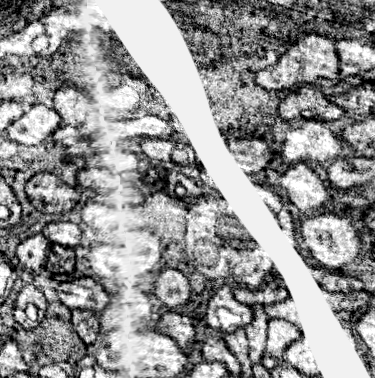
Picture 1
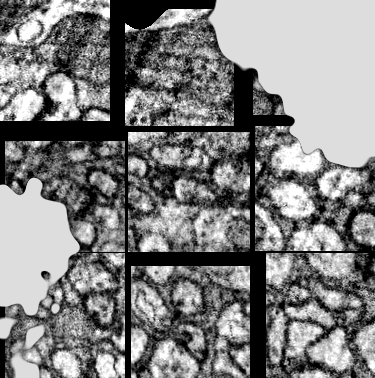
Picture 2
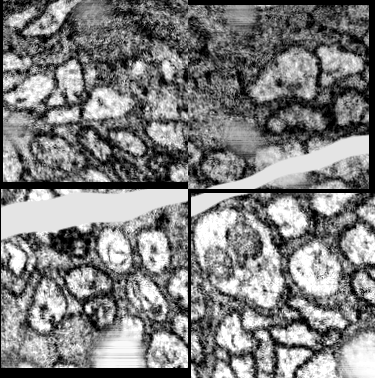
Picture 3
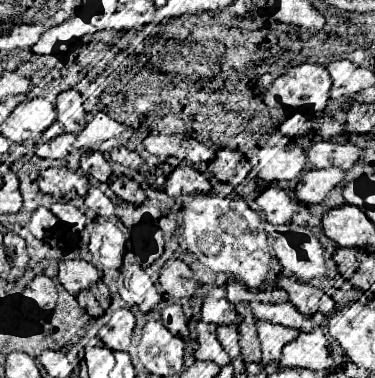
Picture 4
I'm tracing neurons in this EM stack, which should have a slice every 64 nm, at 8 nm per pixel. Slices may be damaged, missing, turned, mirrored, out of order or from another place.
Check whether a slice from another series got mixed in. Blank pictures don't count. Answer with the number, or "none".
none

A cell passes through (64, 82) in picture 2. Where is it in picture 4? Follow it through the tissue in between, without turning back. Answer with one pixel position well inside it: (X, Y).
(70, 105)

